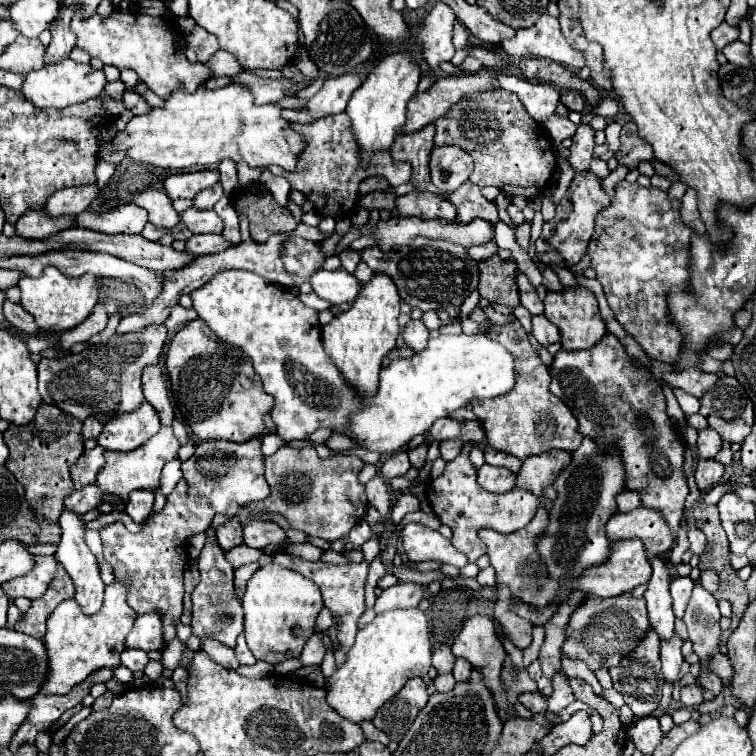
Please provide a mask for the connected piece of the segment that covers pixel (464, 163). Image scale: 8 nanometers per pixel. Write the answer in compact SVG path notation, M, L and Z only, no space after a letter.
M434 147L430 157L432 183L440 191L456 191L472 173L472 157L460 147Z

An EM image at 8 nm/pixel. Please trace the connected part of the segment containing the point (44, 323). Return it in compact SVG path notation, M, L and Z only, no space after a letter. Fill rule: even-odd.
M46 267L40 277L22 277L18 287L22 291L20 305L36 319L36 325L48 333L64 333L74 329L92 313L98 303L98 291L94 287L92 275L70 279L56 267Z

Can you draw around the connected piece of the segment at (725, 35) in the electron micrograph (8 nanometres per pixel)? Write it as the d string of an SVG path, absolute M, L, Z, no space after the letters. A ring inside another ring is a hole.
M722 23L712 31L712 41L718 51L736 39L738 39L738 27L730 27L728 23Z

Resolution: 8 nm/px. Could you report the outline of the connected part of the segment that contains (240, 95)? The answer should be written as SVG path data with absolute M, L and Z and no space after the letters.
M232 83L216 91L202 91L186 93L176 91L168 97L164 109L152 109L152 113L134 117L126 133L116 135L114 143L116 149L128 151L128 157L132 157L136 163L150 163L164 169L202 169L202 167L214 167L222 159L232 159L234 163L248 163L250 167L268 167L268 165L280 165L286 171L296 171L296 163L300 153L308 147L302 133L296 133L286 119L282 119L282 107L276 103L268 105L256 105L254 95L248 87Z

